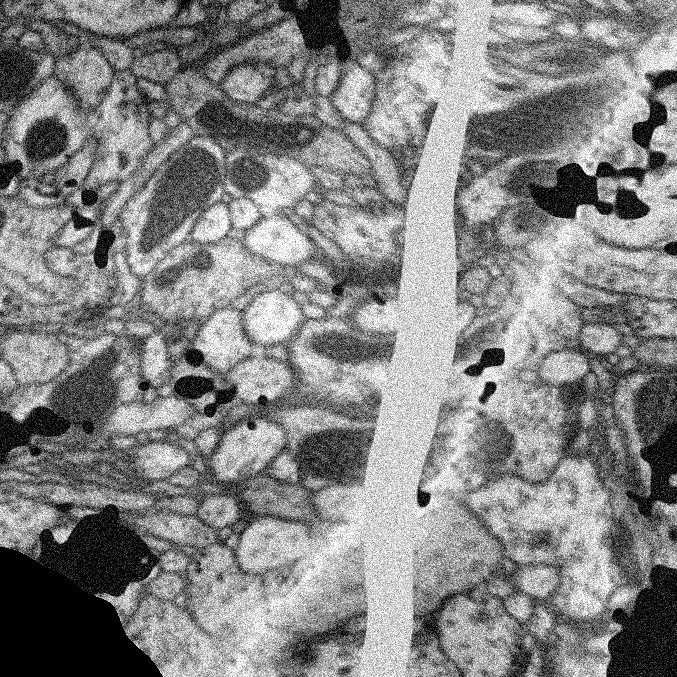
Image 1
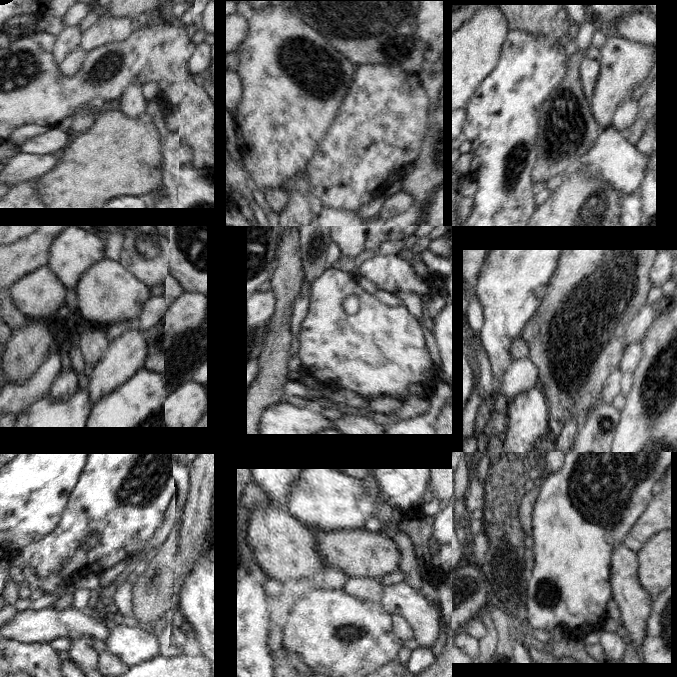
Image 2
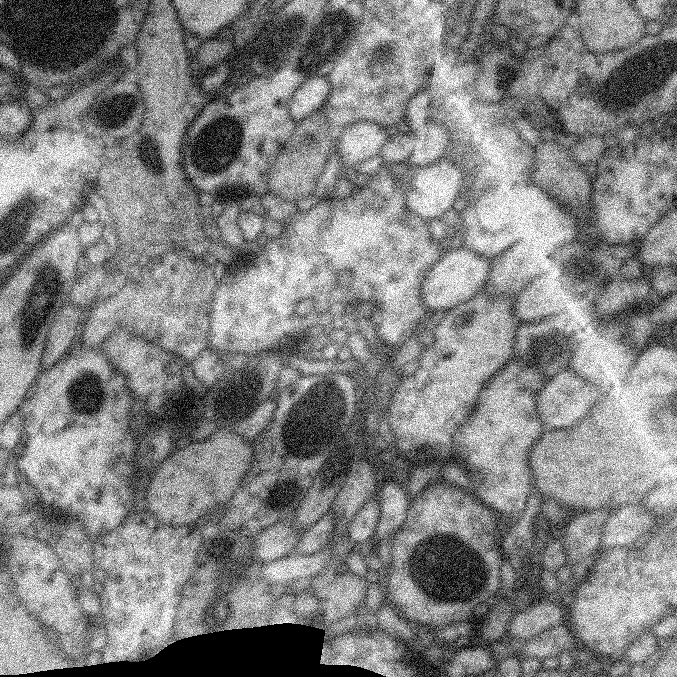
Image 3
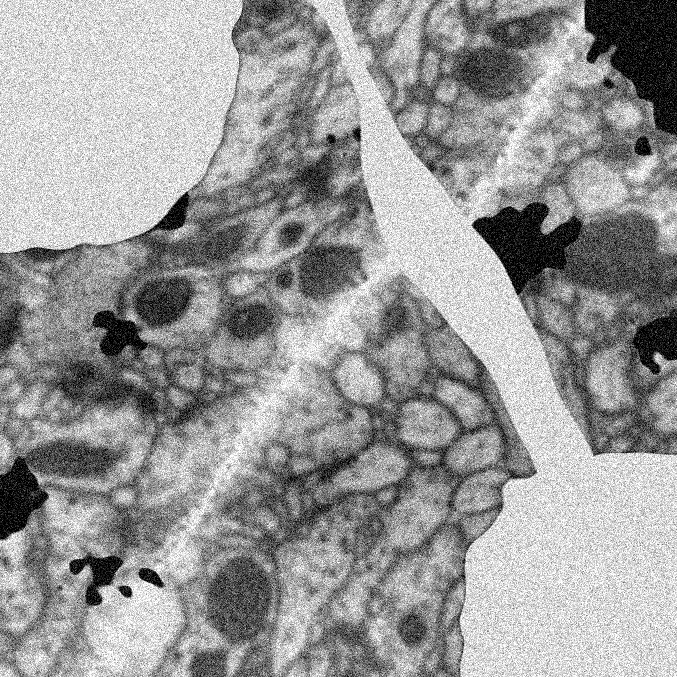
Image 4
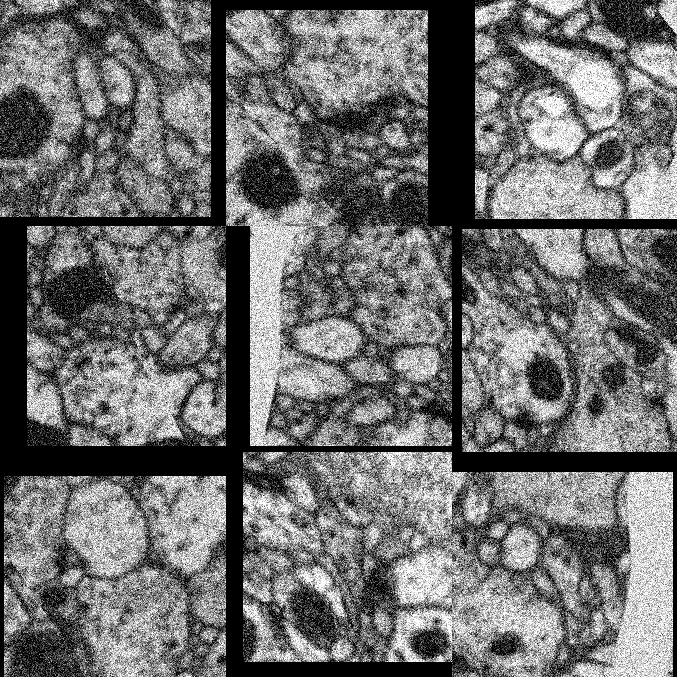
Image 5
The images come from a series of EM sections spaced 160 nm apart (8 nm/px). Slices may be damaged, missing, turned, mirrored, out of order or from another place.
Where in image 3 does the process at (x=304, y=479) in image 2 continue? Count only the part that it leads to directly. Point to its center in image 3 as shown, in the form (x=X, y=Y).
(x=424, y=143)

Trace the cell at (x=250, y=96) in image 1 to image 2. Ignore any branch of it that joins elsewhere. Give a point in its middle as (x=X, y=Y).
(x=446, y=526)

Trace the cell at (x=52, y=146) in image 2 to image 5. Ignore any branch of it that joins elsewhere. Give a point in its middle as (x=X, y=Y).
(x=519, y=548)

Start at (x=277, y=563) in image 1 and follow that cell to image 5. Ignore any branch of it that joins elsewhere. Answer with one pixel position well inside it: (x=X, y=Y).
(x=549, y=120)

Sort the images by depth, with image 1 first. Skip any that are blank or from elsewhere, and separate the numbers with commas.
1, 4, 3, 5, 2

